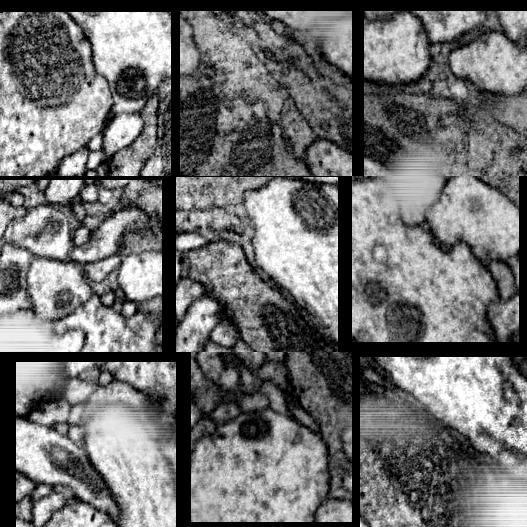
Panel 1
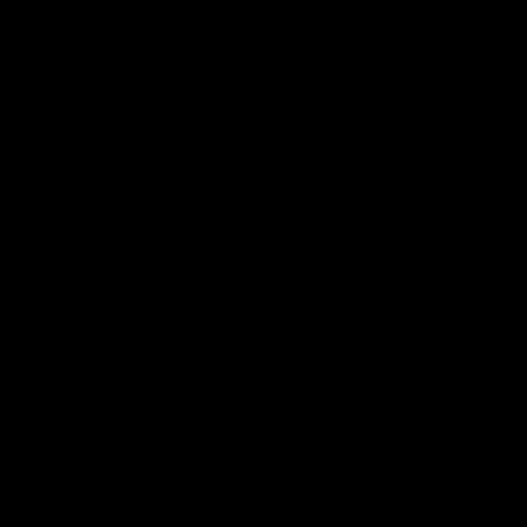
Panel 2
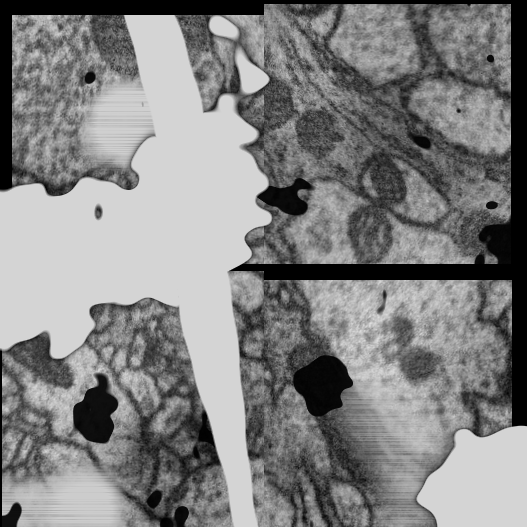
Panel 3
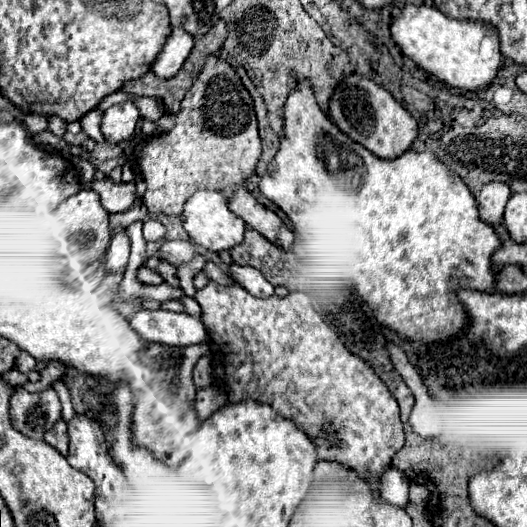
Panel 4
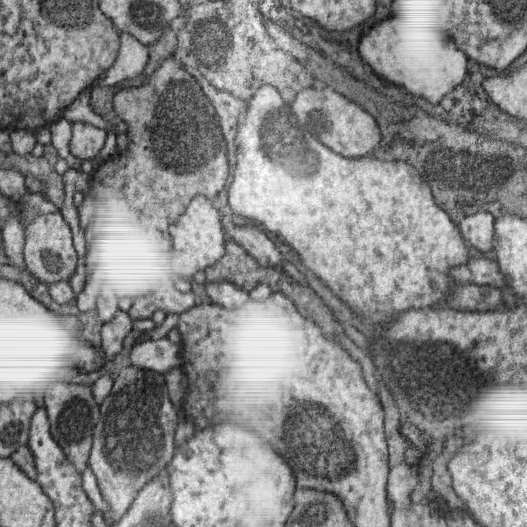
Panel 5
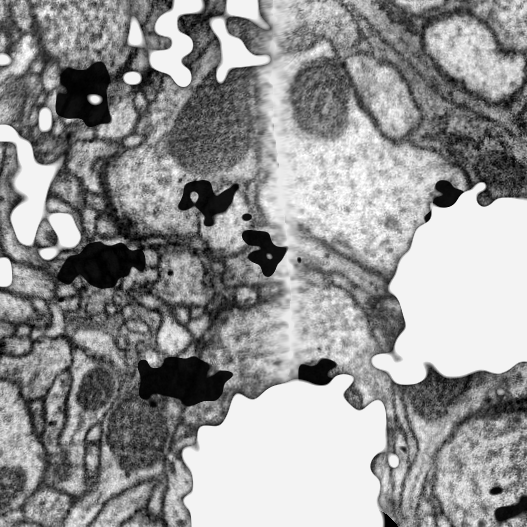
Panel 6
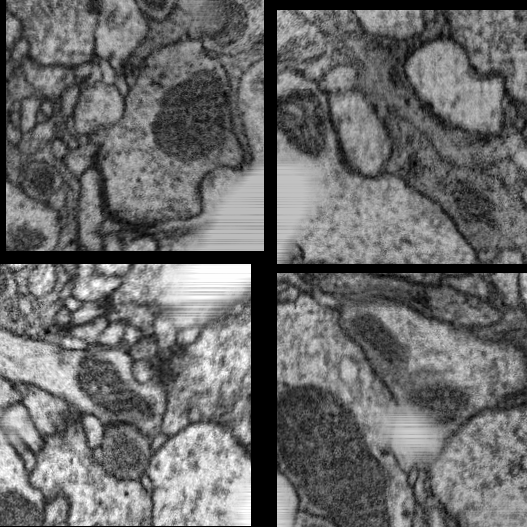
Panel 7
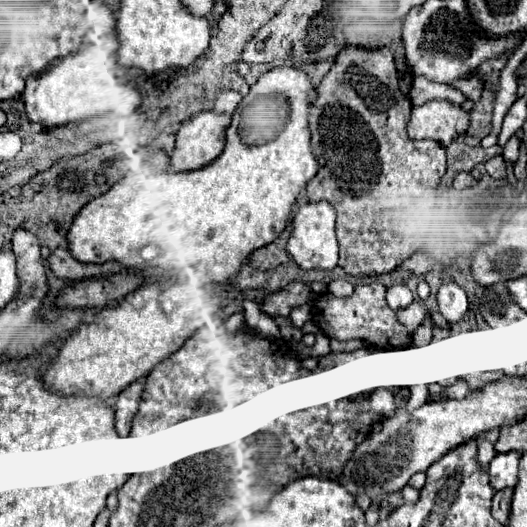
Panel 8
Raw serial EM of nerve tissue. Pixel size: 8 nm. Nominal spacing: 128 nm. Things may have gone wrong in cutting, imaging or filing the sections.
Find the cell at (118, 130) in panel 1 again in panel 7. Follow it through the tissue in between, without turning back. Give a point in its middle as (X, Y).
(121, 23)

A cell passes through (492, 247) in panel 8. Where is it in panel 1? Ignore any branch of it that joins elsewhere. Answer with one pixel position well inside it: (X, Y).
(57, 288)

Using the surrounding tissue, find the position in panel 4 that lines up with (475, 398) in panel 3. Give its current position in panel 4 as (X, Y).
(486, 295)

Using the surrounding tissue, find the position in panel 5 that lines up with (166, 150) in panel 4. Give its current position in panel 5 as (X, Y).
(141, 175)

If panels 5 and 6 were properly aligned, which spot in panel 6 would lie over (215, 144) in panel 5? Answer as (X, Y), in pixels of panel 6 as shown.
(255, 139)

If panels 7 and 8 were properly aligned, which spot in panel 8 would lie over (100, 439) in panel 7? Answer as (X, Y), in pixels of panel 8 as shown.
(413, 492)

